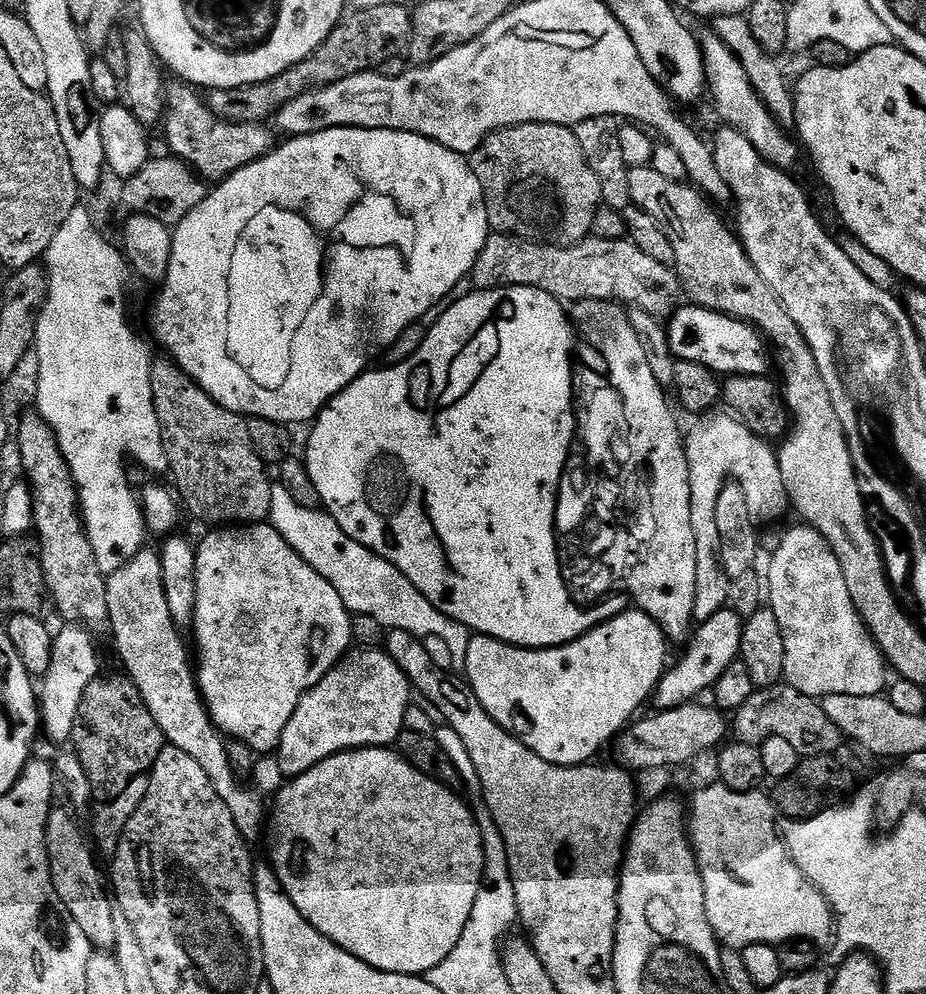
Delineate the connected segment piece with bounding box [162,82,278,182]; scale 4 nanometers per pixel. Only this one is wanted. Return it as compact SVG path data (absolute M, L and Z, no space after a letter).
M183 82L172 83L167 85L166 103L162 109L164 140L168 143L167 151L177 160L188 165L201 180L205 182L225 180L230 174L242 170L242 166L250 166L250 162L261 160L267 152L276 147L278 136L271 127L268 129L263 123L214 122L211 110L193 85Z

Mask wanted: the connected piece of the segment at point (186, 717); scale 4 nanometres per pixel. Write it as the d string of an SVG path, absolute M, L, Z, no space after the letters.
M143 548L125 566L107 575L106 606L108 628L112 630L114 644L125 673L131 677L153 715L165 741L190 755L210 778L215 794L225 803L234 821L234 826L246 842L260 836L266 822L266 808L251 789L244 790L230 767L225 750L225 739L212 723L204 701L200 697L195 671L188 652L180 638L181 633L170 618L162 586L161 560L159 553Z

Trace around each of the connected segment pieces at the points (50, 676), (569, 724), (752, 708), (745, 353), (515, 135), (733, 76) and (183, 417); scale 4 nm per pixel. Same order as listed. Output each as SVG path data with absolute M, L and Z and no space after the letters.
M64 626L61 632L55 633L52 641L50 670L42 677L38 688L38 707L43 735L48 735L56 744L67 745L74 734L74 714L82 703L82 694L86 686L101 675L100 652L96 649L96 640L89 629L84 626Z
M625 610L557 648L519 648L489 636L473 635L468 642L462 672L480 705L498 726L534 750L538 758L546 758L546 762L559 768L574 768L599 757L596 755L600 747L607 740L608 743L615 741L637 715L635 712L647 700L649 703L666 671L664 659L668 656L668 647L669 641L654 618L639 610Z
M781 682L769 688L757 688L742 706L736 709L730 720L730 732L738 743L764 744L766 738L783 738L790 742L802 758L809 756L832 756L845 743L845 736L826 718L820 700L802 694Z
M691 302L677 307L666 320L668 346L677 360L698 362L721 377L763 376L770 368L770 348L760 329L752 327L744 320L701 308Z
M569 125L499 128L472 149L470 163L478 182L482 182L488 227L493 233L561 246L588 239L592 219L602 204L600 183Z
M708 34L708 37L700 40L700 53L704 56L706 92L709 97L712 95L712 104L716 107L717 114L724 119L723 123L746 137L750 146L754 146L754 150L766 163L783 170L791 169L791 164L796 160L797 145L794 140L792 145L792 140L788 137L791 135L776 123L771 110L764 104L764 99L754 90L740 59L729 50L726 42L722 42L714 34Z
M171 357L162 358L153 359L150 390L154 398L154 414L158 414L158 426L162 430L168 470L174 476L183 507L196 519L212 524L208 526L247 526L267 521L273 483L268 480L267 464L250 442L247 419L214 402Z

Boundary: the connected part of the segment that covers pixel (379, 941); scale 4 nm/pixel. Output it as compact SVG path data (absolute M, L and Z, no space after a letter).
M353 748L351 752L339 752L322 762L318 762L306 774L291 777L275 793L276 805L270 808L270 826L272 822L272 841L268 844L268 852L272 868L276 872L278 882L284 892L294 902L294 906L318 930L318 934L326 934L330 942L334 942L342 950L354 954L362 962L374 966L383 972L393 972L403 976L424 976L434 966L438 966L458 946L458 938L462 938L462 930L470 918L470 910L474 908L474 898L478 898L480 885L484 883L484 843L473 809L468 809L447 783L431 780L426 774L405 760L399 751L387 748Z

